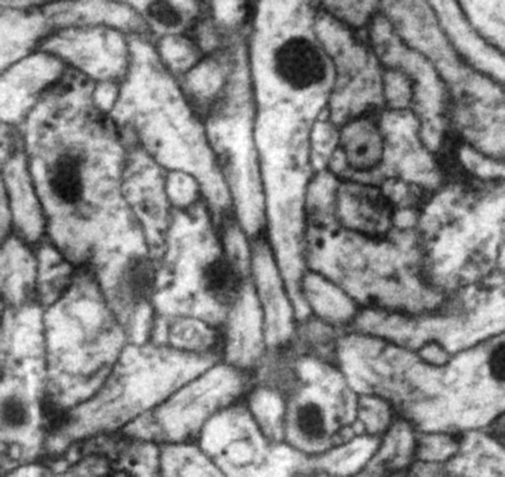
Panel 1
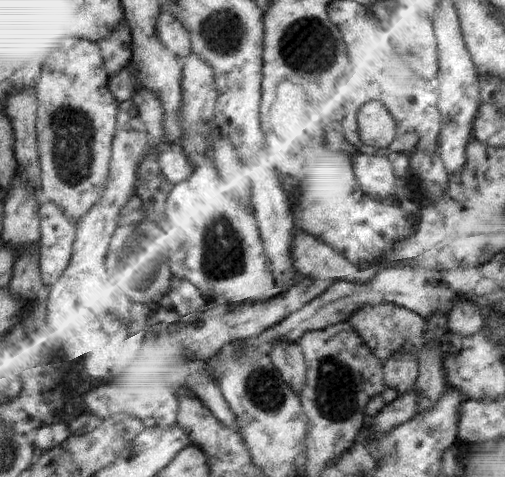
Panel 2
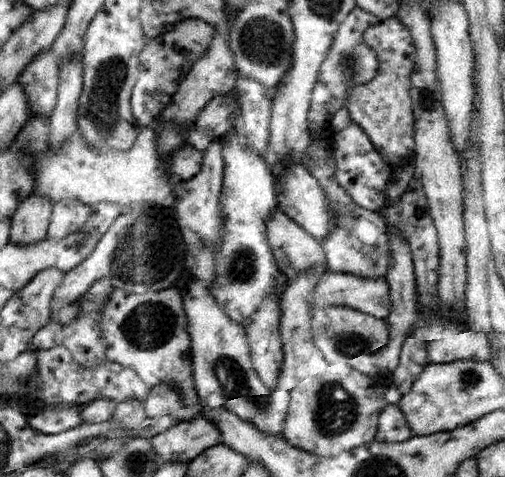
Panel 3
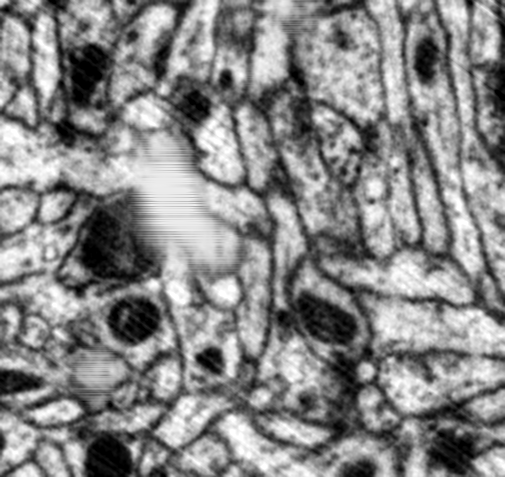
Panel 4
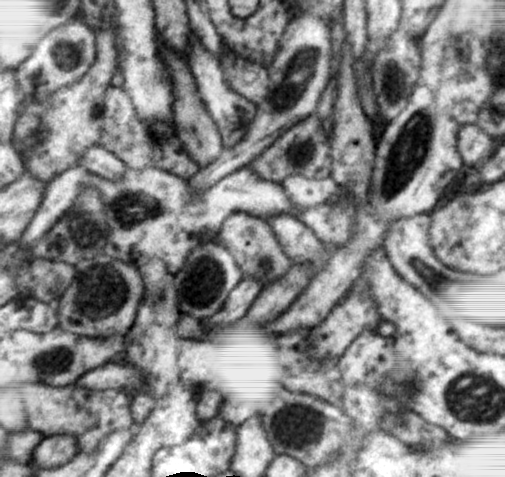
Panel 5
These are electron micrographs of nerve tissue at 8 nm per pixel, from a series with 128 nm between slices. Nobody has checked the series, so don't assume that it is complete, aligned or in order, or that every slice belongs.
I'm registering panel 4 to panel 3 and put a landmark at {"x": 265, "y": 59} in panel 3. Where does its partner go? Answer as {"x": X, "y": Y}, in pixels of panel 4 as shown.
{"x": 242, "y": 49}

